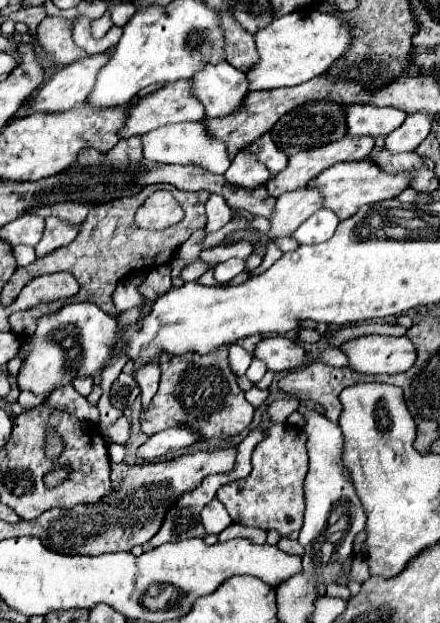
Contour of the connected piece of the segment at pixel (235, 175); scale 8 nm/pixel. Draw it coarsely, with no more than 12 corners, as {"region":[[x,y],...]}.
{"region":[[237,153],[225,179],[255,191],[271,173],[247,153]]}

